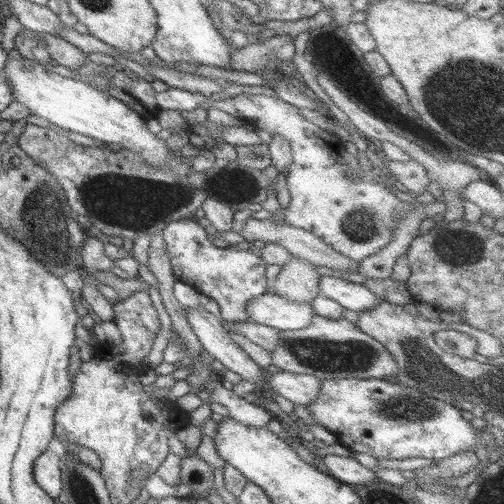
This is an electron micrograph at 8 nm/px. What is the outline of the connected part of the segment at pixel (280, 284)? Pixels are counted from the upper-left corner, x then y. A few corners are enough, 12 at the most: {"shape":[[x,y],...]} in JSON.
{"shape":[[291,256],[270,290],[296,304],[319,294],[316,266]]}

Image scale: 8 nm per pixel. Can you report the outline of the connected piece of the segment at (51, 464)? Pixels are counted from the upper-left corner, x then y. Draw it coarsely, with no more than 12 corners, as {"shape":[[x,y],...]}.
{"shape":[[46,449],[33,466],[36,484],[53,499],[63,489],[61,459]]}

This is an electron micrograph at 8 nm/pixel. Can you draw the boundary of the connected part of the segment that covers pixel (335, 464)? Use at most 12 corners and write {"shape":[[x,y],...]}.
{"shape":[[328,454],[324,468],[344,484],[373,484],[373,470],[356,459]]}

